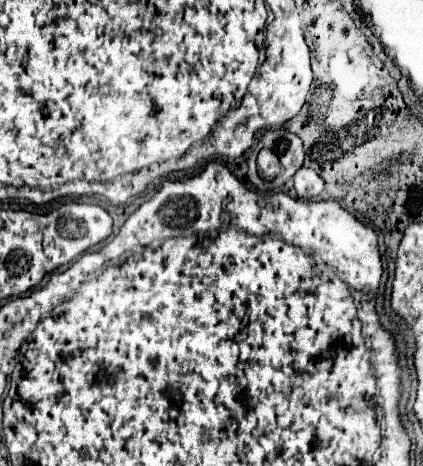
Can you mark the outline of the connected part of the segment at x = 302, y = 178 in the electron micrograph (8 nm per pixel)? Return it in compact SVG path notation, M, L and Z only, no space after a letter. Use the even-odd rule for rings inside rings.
M300 168L294 174L294 190L300 198L314 198L324 190L324 180L312 168Z

